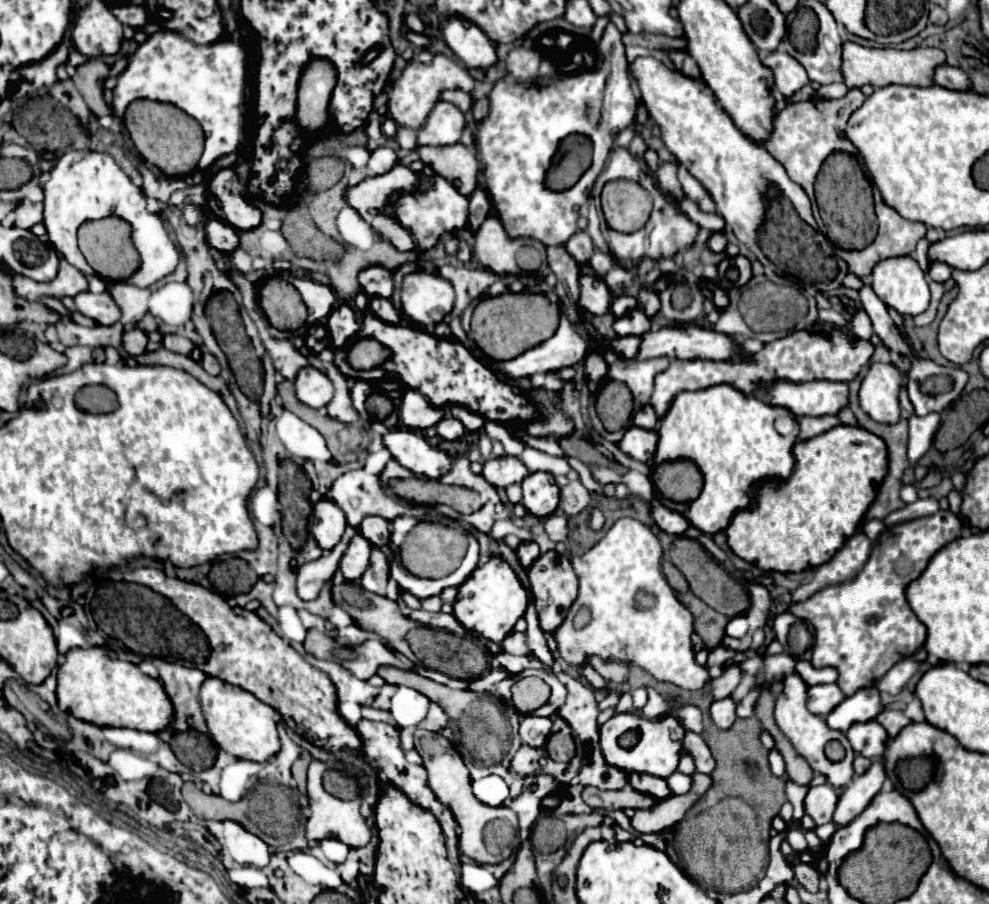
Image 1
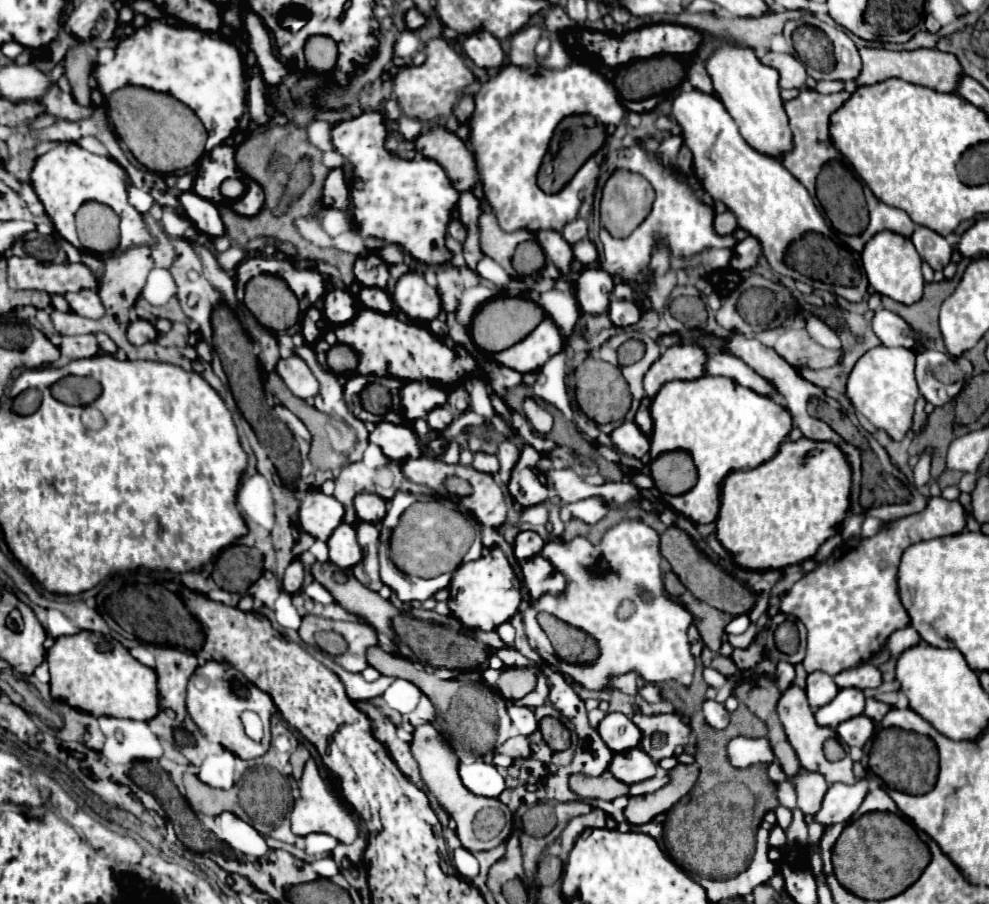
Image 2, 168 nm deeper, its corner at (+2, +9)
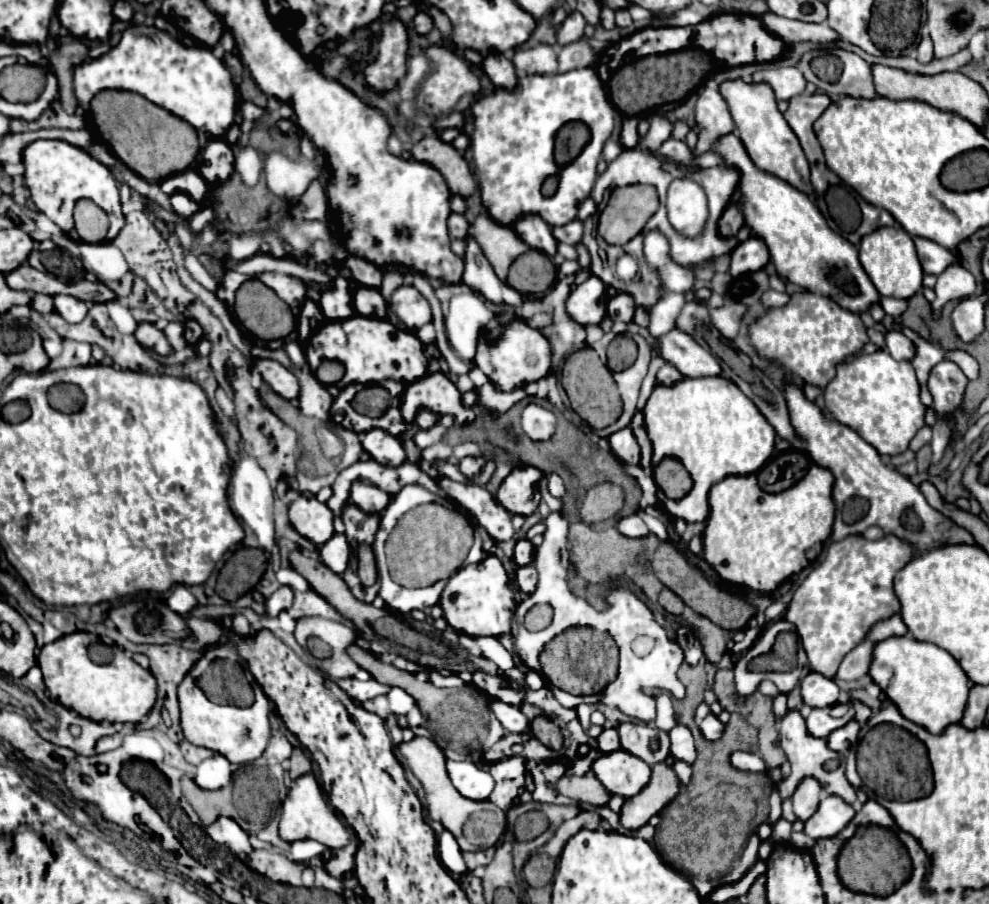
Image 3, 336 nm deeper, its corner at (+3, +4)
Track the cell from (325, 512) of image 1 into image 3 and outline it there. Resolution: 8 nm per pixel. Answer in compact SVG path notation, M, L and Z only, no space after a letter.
M299 496L289 506L289 520L293 528L311 540L315 546L325 544L333 534L333 512L327 504L315 500L315 496Z

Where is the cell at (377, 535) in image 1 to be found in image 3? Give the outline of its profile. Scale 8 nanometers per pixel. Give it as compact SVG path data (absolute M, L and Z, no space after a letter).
M355 482L351 488L349 502L365 514L381 514L389 504L389 494L367 482Z

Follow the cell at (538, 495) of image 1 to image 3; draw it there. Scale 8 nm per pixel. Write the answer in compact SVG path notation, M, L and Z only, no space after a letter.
M533 466L515 468L503 480L497 492L499 504L513 514L521 514L521 516L533 514L541 502L541 492L539 492L541 478L543 478L543 472Z

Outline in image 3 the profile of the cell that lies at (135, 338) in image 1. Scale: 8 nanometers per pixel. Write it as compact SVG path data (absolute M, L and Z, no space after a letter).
M141 322L139 328L135 330L135 338L141 346L145 348L153 348L159 354L169 354L171 352L171 344L167 342L165 334L161 330L157 330L153 324L149 322Z

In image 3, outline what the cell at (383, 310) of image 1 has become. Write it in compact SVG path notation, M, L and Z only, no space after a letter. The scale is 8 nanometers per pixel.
M357 288L355 296L355 310L363 316L373 316L373 318L387 318L387 304L383 300L383 296L379 294L379 290L371 290L371 288Z

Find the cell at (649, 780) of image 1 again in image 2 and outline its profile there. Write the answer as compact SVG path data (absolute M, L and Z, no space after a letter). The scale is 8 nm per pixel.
M628 749L624 753L616 753L608 765L608 771L626 785L640 783L644 779L654 777L656 763L642 749Z

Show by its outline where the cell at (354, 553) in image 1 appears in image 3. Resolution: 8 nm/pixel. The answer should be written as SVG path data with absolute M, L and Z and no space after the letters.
M333 534L333 538L323 544L321 556L323 556L323 562L333 572L343 574L349 564L349 542L347 542L345 534Z

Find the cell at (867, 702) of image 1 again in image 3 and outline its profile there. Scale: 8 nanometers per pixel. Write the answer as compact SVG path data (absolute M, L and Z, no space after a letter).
M851 704L847 706L845 714L841 714L841 716L831 716L829 706L827 708L813 708L811 714L807 716L807 730L815 738L827 738L833 730L851 722L853 716L855 716L855 710Z

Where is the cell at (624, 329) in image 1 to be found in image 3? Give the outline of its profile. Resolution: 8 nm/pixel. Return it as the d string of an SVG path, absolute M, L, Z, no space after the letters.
M617 294L607 304L607 314L613 322L633 322L635 302L629 294Z

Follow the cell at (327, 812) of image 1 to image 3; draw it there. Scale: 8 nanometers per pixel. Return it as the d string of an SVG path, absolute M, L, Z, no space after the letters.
M303 774L295 780L289 796L285 798L281 806L281 822L279 822L279 836L287 842L297 842L297 840L317 840L329 848L343 848L349 842L349 832L343 826L343 822L337 818L337 814L327 806L321 788L315 780L313 774Z

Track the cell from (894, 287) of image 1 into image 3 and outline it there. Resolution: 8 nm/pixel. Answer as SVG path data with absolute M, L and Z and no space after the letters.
M885 226L867 234L859 244L859 260L881 296L907 300L921 288L923 270L917 260L913 238L899 226Z

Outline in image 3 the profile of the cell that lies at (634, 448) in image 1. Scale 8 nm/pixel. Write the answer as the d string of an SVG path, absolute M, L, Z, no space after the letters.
M623 428L609 436L609 446L617 458L621 458L627 464L639 464L641 460L641 448L631 432L631 428Z

